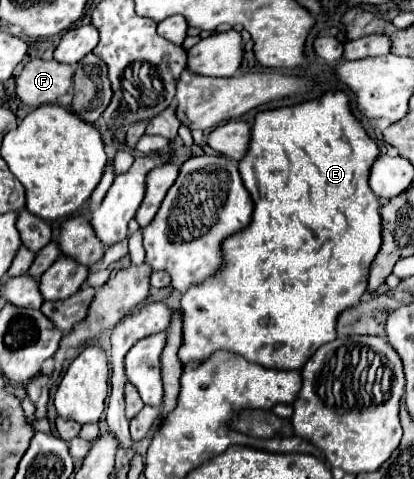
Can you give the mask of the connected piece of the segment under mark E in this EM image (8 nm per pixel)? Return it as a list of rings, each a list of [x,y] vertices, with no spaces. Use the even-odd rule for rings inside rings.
[[[328,91],[320,99],[312,99],[312,101],[306,101],[306,103],[300,103],[300,105],[282,107],[282,109],[274,109],[274,111],[264,111],[264,113],[256,115],[256,123],[252,127],[250,149],[248,149],[246,157],[238,163],[242,183],[244,183],[246,191],[250,193],[250,197],[254,201],[252,221],[242,231],[238,231],[238,233],[230,235],[228,239],[224,239],[224,245],[222,245],[224,261],[222,261],[220,269],[216,271],[216,275],[210,275],[208,279],[204,279],[198,285],[190,285],[190,289],[182,295],[184,343],[178,351],[182,363],[204,361],[212,353],[224,349],[224,351],[230,351],[230,353],[236,353],[236,355],[244,357],[250,363],[258,363],[262,367],[282,369],[282,371],[298,371],[298,369],[304,367],[304,363],[310,359],[310,355],[320,345],[336,339],[336,319],[342,311],[352,309],[360,303],[360,299],[362,299],[362,295],[366,293],[366,287],[368,287],[368,273],[370,273],[372,259],[380,251],[380,243],[382,243],[380,205],[378,205],[376,195],[368,187],[368,171],[370,171],[370,165],[374,163],[374,159],[378,157],[378,153],[380,153],[378,145],[366,135],[360,121],[352,115],[352,111],[348,107],[348,97],[342,91]]]

